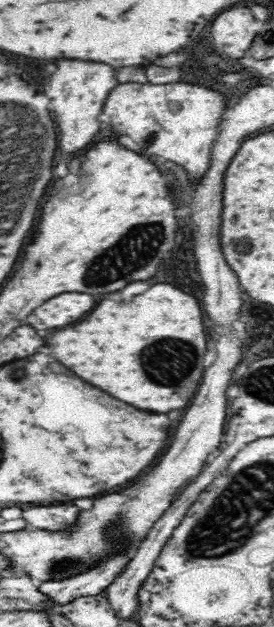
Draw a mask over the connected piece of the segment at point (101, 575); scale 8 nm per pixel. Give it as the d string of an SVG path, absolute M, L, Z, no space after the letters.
M113 556L97 564L97 568L89 568L79 576L71 576L67 580L51 580L39 583L37 590L47 597L46 604L65 606L82 597L98 596L106 590L113 579L120 574L129 562L126 556Z

